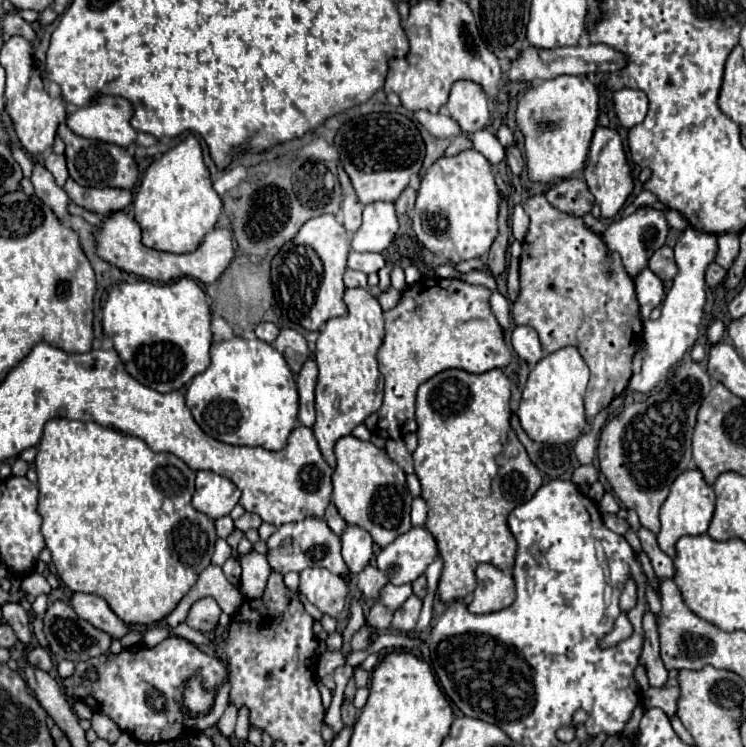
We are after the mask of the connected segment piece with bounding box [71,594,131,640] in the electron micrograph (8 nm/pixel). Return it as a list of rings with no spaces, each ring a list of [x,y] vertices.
[[[73,594],[71,606],[75,608],[79,618],[87,620],[95,628],[111,634],[117,640],[121,640],[131,630],[123,620],[119,620],[119,616],[115,616],[109,604],[97,594]]]

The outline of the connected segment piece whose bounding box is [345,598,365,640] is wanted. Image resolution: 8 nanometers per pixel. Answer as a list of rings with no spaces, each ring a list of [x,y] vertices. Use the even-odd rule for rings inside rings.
[[[353,598],[353,602],[351,602],[351,618],[349,618],[349,624],[347,624],[347,628],[345,628],[345,640],[351,638],[363,624],[365,624],[363,610],[361,610],[361,606],[357,604],[357,600]]]

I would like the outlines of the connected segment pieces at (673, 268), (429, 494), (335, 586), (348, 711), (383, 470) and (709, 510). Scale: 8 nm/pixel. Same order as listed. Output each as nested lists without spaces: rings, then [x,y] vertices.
[[[663,246],[659,252],[653,254],[653,258],[649,260],[649,268],[651,272],[655,272],[663,282],[673,280],[677,274],[677,264],[673,258],[673,248]]]
[[[457,368],[443,370],[439,374],[435,374],[433,378],[429,378],[427,382],[423,382],[419,386],[419,390],[417,390],[417,424],[419,424],[417,438],[419,438],[419,446],[413,452],[413,464],[415,464],[415,474],[417,474],[419,482],[421,482],[421,498],[427,502],[427,508],[429,508],[425,528],[435,536],[439,552],[443,556],[443,574],[441,574],[441,580],[439,580],[439,600],[447,602],[447,604],[455,602],[455,600],[463,600],[463,598],[467,598],[475,590],[475,568],[477,568],[477,564],[487,562],[487,564],[497,566],[503,572],[511,572],[513,570],[517,542],[515,542],[515,538],[513,538],[513,534],[509,530],[507,516],[511,514],[513,508],[517,508],[523,502],[527,502],[541,488],[541,484],[543,484],[543,478],[541,478],[539,470],[529,460],[523,444],[519,442],[519,438],[511,430],[511,424],[509,424],[509,398],[511,398],[511,380],[499,368],[489,370],[485,374],[471,374],[471,372],[457,370]]]
[[[305,568],[299,574],[299,592],[323,614],[337,616],[345,606],[349,588],[341,576],[327,572],[325,568]]]
[[[343,700],[343,706],[341,706],[343,724],[345,724],[345,726],[353,726],[353,724],[355,724],[355,716],[357,716],[357,710],[355,710],[353,702],[351,702],[351,700]]]
[[[343,436],[335,444],[337,468],[333,474],[333,504],[347,524],[367,530],[379,548],[385,548],[411,528],[409,512],[413,496],[407,490],[403,470],[387,456],[385,450],[355,436]]]
[[[687,470],[683,472],[671,486],[669,498],[661,508],[661,532],[657,534],[659,540],[659,548],[669,554],[675,556],[675,544],[681,536],[699,536],[705,534],[709,528],[709,522],[713,518],[715,512],[715,492],[713,488],[703,480],[699,470]]]

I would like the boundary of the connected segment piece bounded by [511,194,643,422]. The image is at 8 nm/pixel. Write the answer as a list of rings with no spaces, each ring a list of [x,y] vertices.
[[[539,194],[531,196],[523,204],[527,216],[531,218],[529,232],[523,240],[521,254],[521,292],[513,302],[511,318],[515,326],[531,326],[539,334],[545,352],[555,352],[565,346],[575,346],[591,370],[587,394],[585,394],[585,414],[589,422],[617,398],[631,378],[631,358],[637,346],[643,342],[643,322],[639,316],[639,304],[635,300],[633,280],[621,268],[619,260],[607,256],[607,248],[599,234],[585,228],[583,218],[559,212],[549,204],[549,200]]]

